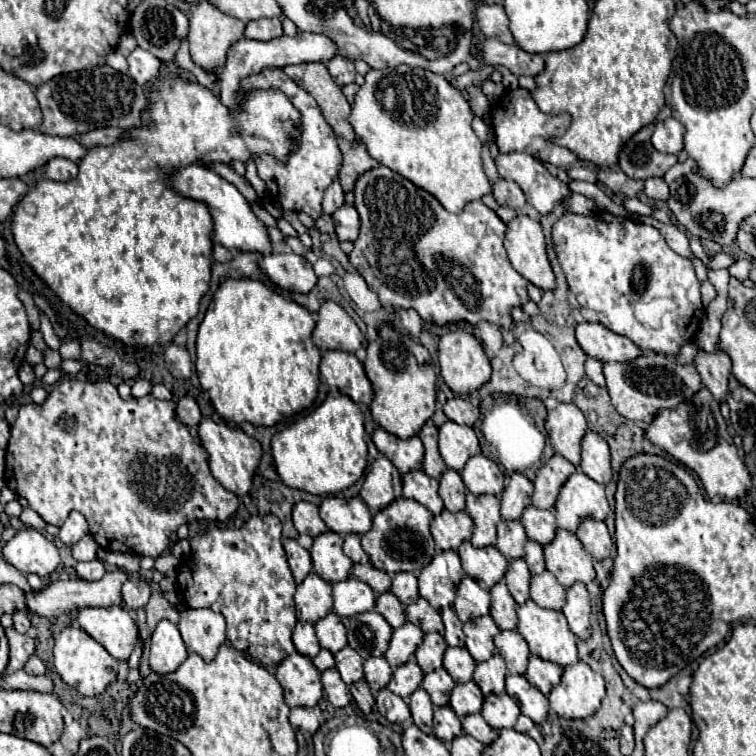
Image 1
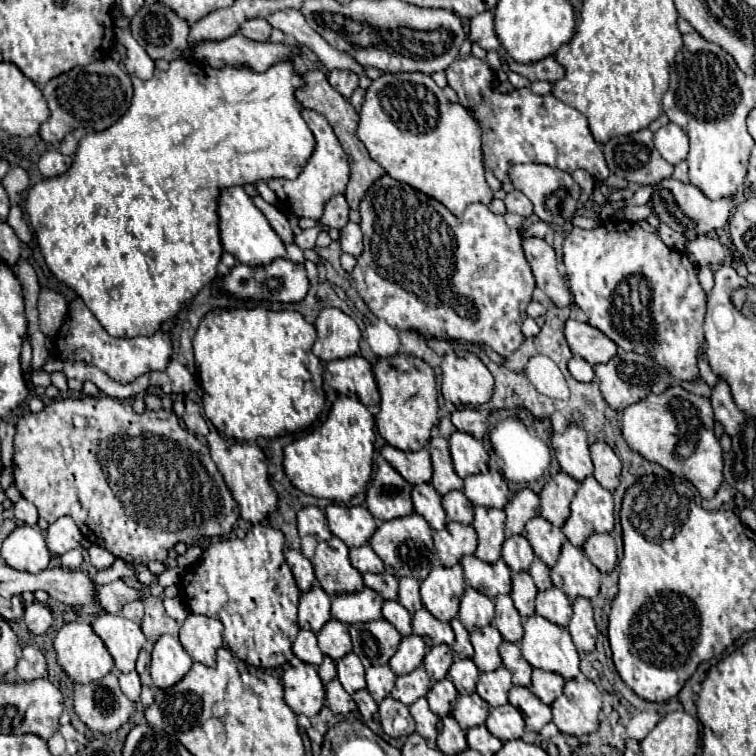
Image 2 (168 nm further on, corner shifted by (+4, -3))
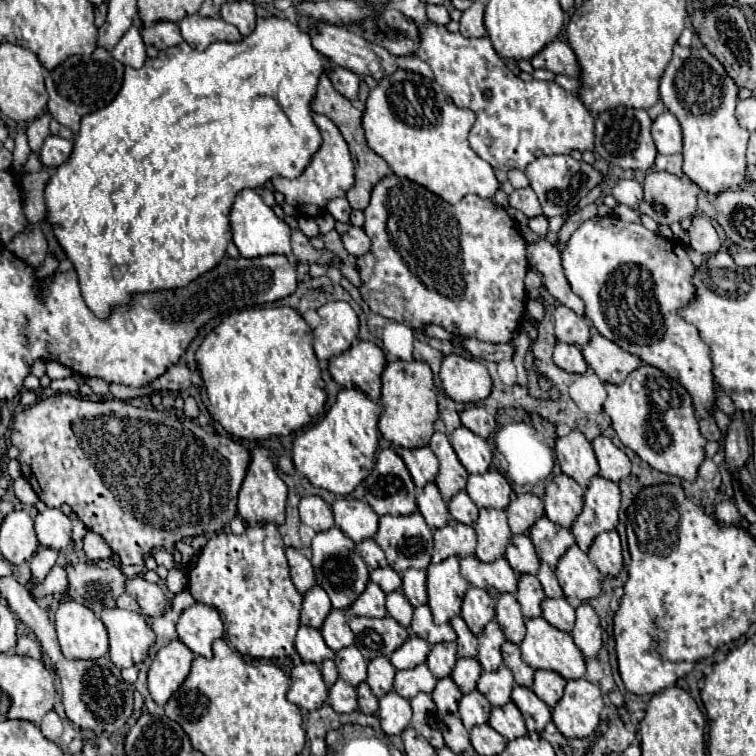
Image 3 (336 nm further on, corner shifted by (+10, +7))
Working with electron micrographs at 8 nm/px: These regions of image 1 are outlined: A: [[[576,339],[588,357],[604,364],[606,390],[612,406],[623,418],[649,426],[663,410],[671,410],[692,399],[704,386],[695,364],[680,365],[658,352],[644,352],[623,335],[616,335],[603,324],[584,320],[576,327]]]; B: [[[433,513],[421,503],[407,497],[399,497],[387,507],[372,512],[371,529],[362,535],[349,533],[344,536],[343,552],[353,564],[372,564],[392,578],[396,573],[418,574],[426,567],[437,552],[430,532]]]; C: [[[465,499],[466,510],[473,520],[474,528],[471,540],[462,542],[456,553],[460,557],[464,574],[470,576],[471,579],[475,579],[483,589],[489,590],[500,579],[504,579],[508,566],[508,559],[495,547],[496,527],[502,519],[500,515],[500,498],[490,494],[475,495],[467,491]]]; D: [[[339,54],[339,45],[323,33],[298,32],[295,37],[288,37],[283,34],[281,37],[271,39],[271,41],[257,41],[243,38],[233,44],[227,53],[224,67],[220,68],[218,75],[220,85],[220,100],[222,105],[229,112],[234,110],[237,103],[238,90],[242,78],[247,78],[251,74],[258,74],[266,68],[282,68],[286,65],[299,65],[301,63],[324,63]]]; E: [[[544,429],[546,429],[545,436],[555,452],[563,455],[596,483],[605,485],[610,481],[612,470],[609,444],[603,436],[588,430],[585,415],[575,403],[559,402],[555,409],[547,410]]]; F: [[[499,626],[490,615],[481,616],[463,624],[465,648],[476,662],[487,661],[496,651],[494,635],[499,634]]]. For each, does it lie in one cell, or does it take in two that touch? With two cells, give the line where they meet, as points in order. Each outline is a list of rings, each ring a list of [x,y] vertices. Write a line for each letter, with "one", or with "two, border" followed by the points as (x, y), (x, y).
A: two, border (644, 353), (626, 362), (608, 361), (604, 364)
B: two, border (360, 536), (361, 548), (368, 556), (370, 563)
C: two, border (469, 541), (477, 547), (491, 544), (494, 546)
D: one
E: two, border (587, 429), (579, 443), (580, 460), (577, 467)
F: one

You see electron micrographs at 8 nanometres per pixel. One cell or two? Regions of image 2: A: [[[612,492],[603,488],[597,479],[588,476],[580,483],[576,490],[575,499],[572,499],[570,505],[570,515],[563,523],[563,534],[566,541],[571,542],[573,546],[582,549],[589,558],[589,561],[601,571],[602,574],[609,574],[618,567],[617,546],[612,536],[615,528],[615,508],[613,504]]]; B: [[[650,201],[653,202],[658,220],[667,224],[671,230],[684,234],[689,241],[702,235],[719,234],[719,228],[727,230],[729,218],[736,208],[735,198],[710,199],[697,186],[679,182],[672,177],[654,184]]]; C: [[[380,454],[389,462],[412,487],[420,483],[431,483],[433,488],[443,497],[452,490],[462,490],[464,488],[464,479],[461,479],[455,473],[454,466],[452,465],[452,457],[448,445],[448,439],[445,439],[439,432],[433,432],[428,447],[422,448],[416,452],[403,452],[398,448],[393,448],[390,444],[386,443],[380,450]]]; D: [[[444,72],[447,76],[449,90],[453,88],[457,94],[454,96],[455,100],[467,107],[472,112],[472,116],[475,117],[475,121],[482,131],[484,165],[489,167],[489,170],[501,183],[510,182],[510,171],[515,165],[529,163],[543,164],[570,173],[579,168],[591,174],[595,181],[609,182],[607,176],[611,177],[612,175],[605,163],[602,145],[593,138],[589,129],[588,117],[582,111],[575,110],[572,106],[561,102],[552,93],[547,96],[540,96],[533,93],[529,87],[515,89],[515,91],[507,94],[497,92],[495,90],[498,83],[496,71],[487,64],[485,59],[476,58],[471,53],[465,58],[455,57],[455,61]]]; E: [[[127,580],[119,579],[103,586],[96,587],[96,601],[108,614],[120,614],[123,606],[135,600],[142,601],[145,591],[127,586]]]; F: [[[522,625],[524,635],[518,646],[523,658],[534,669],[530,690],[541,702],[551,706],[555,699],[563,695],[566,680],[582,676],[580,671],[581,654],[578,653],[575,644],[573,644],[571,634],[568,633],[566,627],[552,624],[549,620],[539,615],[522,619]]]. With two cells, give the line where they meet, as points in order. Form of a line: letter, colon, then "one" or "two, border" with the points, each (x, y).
A: two, border (611, 533), (594, 532), (582, 544), (582, 548)
B: one
C: two, border (428, 447), (427, 452), (431, 460), (430, 482)
D: one
E: one
F: two, border (534, 669), (538, 668), (558, 673), (565, 680)

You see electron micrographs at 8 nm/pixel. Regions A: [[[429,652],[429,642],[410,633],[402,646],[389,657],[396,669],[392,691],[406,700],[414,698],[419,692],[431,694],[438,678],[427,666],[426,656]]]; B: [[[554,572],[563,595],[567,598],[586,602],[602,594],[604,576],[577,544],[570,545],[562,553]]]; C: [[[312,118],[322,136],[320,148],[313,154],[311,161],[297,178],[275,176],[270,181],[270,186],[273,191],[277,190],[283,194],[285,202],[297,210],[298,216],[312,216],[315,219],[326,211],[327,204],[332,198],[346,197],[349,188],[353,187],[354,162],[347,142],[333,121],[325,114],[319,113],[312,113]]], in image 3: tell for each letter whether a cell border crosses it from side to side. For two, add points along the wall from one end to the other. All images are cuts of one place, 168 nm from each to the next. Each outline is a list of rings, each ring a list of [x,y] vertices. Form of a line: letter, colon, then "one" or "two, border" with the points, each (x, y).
A: two, border (425, 663), (422, 662), (413, 667), (396, 670)
B: one
C: one

